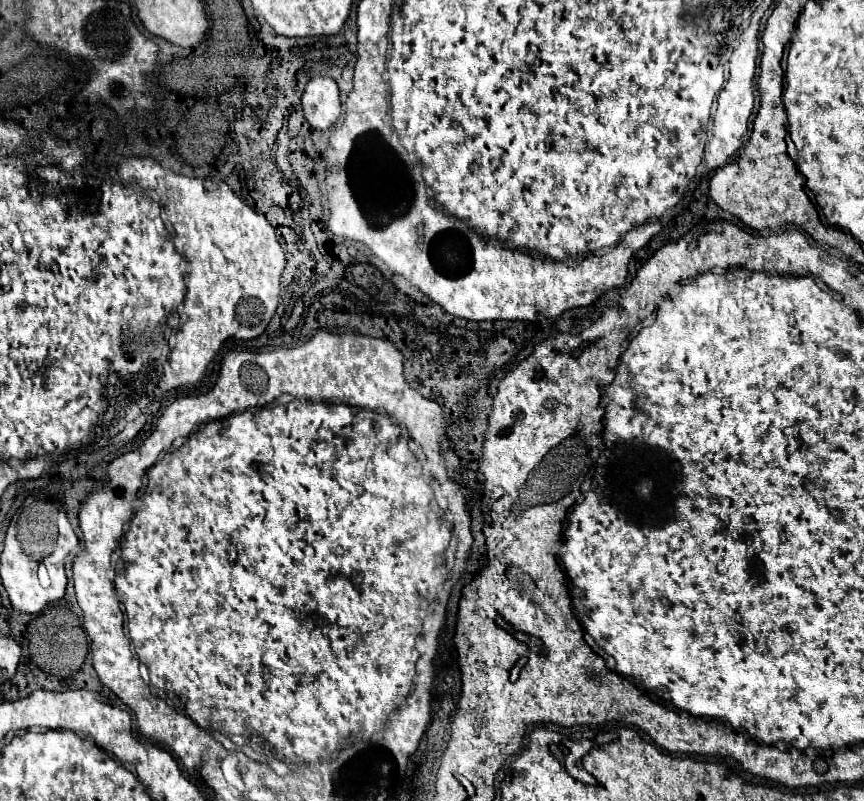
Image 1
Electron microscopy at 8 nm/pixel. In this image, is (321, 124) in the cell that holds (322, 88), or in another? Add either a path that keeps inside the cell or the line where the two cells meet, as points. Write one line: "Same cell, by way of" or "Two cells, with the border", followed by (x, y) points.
Same cell, by way of (327, 106)

